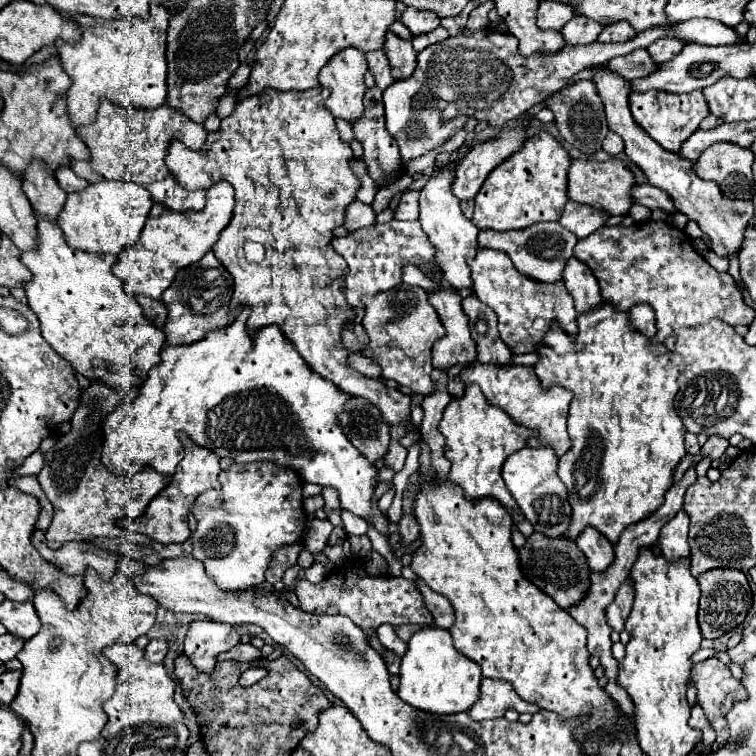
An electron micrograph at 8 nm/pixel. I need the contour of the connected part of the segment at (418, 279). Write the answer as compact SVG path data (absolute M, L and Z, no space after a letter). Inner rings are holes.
M406 265L404 267L404 281L410 283L410 285L420 285L426 291L436 291L438 289L436 283L432 283L430 279L426 279L424 273L418 267L414 267L414 265Z

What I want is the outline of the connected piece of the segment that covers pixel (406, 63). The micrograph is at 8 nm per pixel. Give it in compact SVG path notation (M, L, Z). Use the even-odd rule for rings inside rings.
M392 31L386 33L384 51L392 69L394 79L408 79L416 69L416 51L412 49L410 41L400 39Z

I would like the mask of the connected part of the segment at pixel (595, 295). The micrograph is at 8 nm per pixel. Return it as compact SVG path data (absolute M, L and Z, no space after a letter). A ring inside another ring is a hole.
M572 257L564 269L564 285L574 299L578 315L588 313L588 311L602 305L602 295L600 295L600 287L598 287L596 277L576 257Z

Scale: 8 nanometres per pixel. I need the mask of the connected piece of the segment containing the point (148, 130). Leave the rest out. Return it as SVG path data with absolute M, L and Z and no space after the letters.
M102 99L94 123L78 129L78 137L86 143L90 151L90 161L72 161L70 167L78 177L88 179L88 183L96 183L102 179L136 183L146 187L152 201L166 205L166 209L202 211L206 203L206 193L188 191L180 187L172 177L172 173L166 169L164 157L174 139L182 141L190 149L202 149L206 135L208 133L204 131L202 125L190 121L186 115L182 115L176 109L170 109L168 105L162 105L152 111L146 109L130 111L112 105L108 99Z

